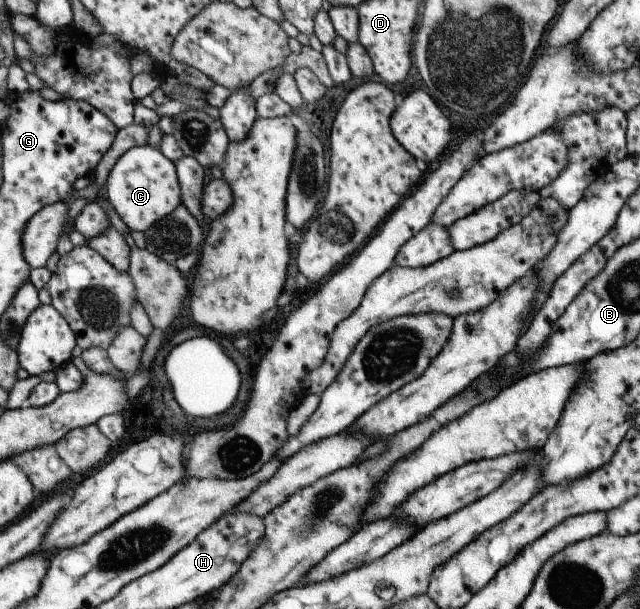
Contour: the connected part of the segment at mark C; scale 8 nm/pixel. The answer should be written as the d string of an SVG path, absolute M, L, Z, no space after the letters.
M147 144L130 148L117 159L107 175L103 190L104 198L129 232L137 230L144 233L152 224L171 214L181 203L174 164L159 149Z

